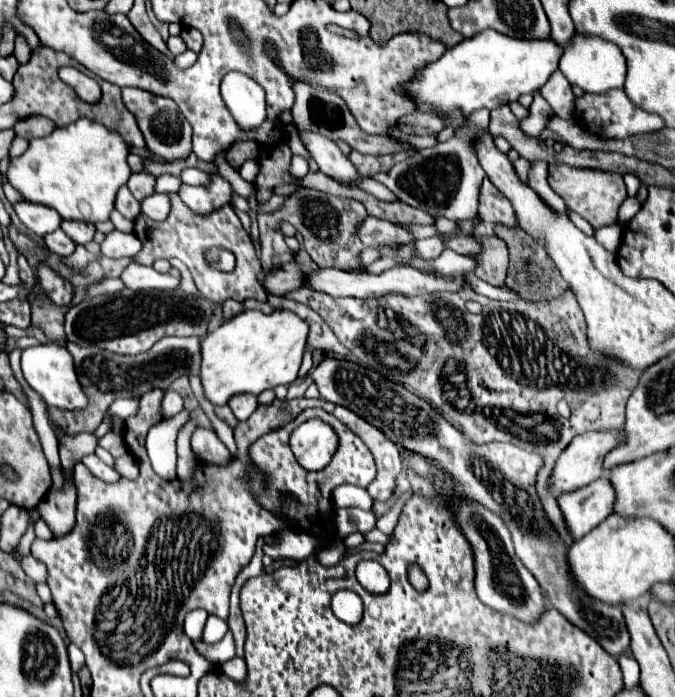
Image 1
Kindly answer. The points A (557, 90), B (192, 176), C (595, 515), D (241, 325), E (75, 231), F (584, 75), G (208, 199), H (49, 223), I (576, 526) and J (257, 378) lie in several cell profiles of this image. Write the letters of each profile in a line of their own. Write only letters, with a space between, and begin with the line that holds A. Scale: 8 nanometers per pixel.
A
B
C I
D J
E
F
G
H

